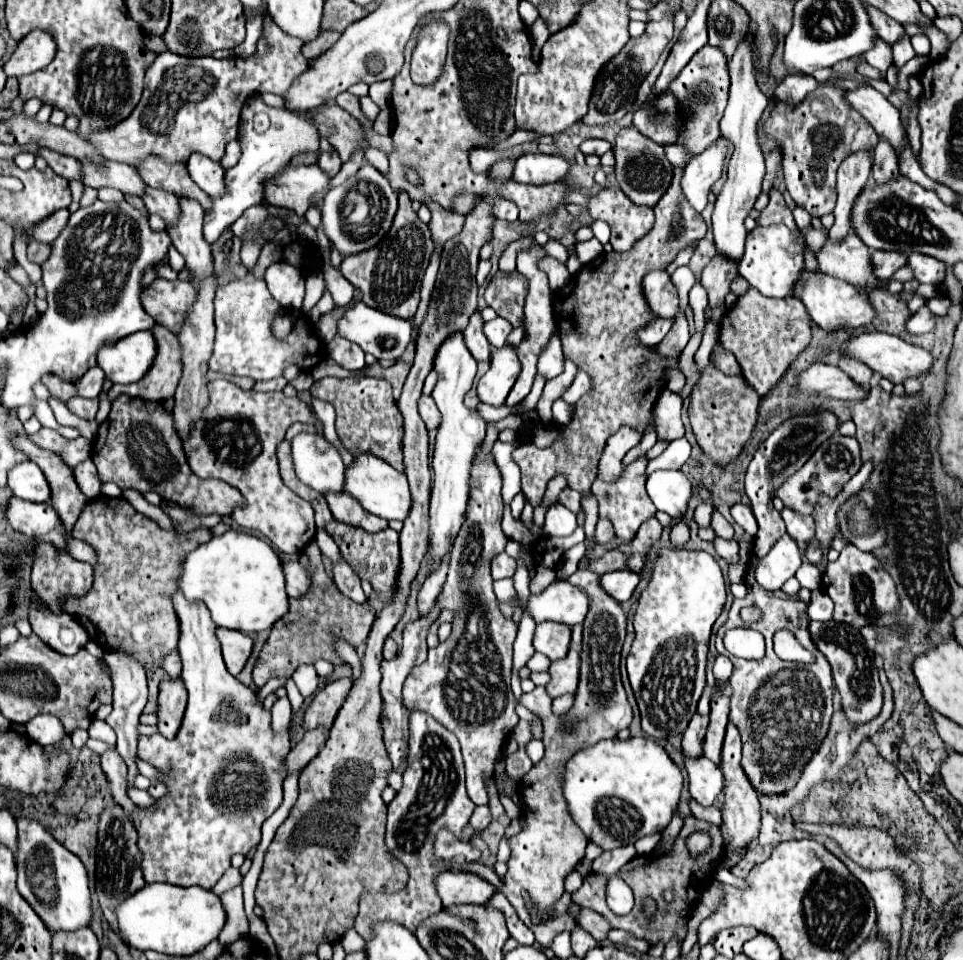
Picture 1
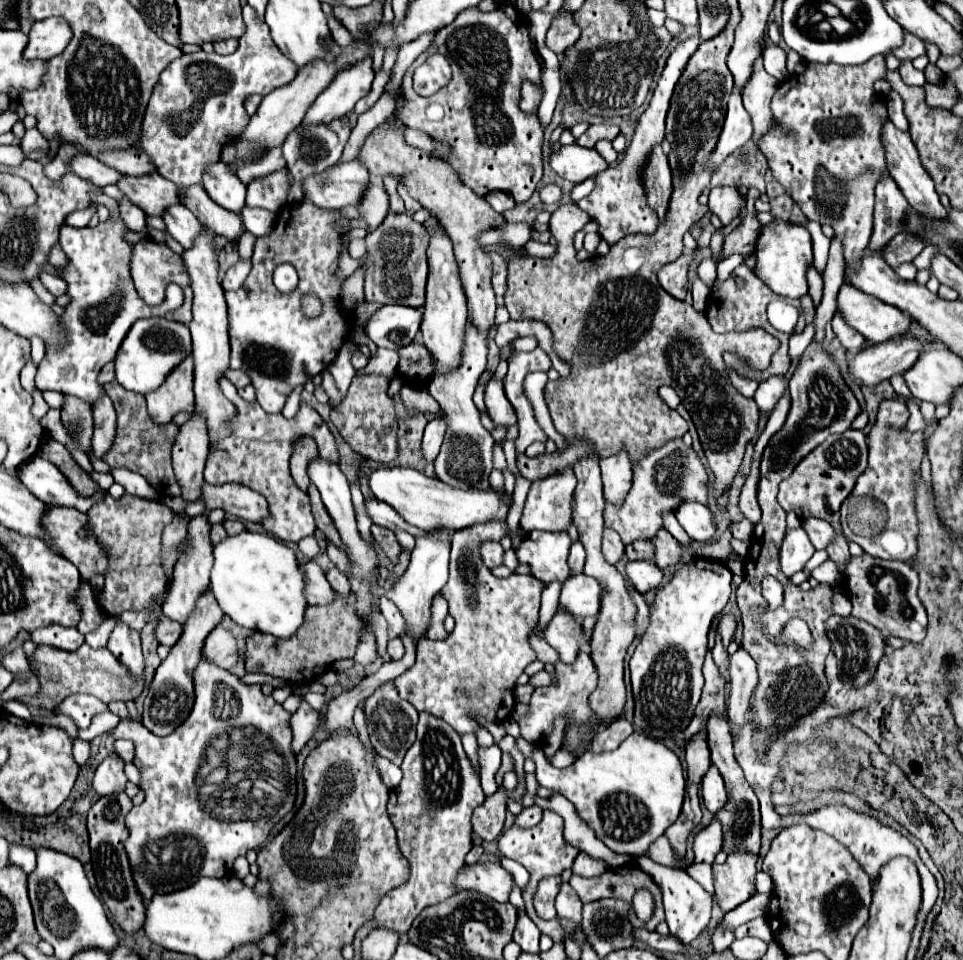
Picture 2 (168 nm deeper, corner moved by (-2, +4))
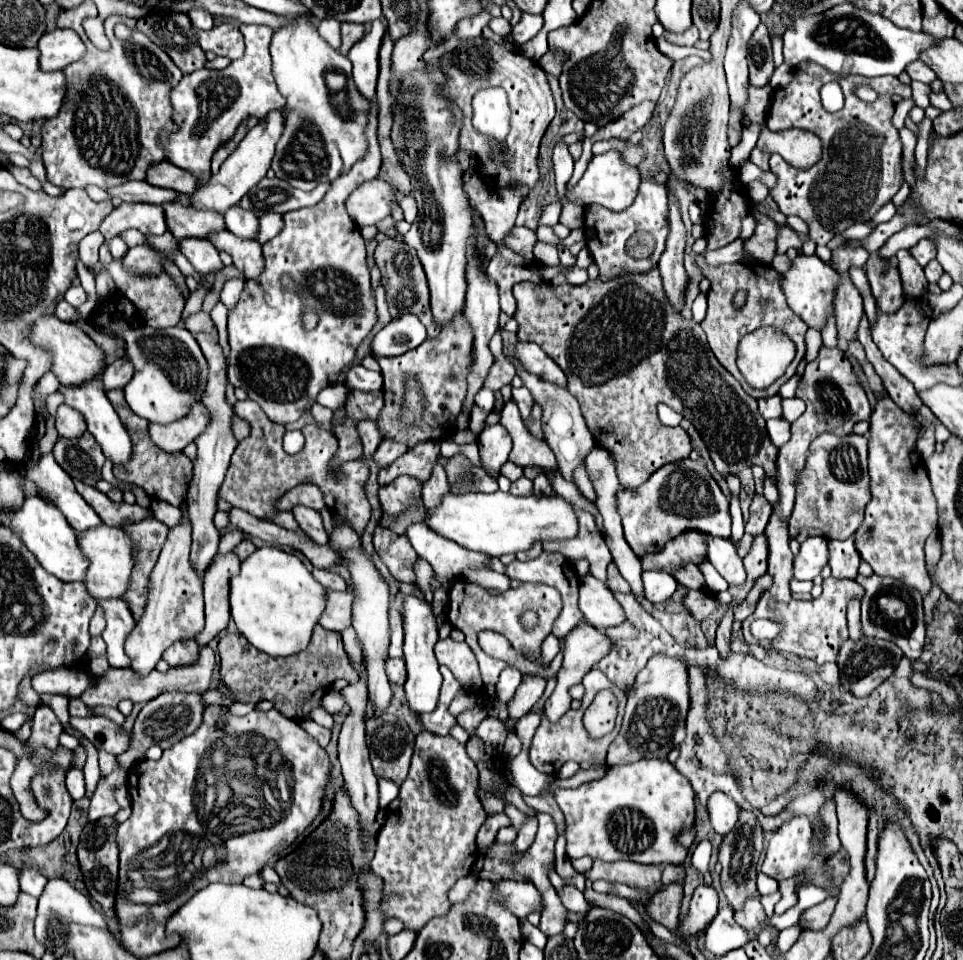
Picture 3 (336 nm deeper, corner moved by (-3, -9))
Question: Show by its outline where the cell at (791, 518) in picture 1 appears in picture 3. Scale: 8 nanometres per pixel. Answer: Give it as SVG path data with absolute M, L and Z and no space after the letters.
M853 538L847 540L829 540L829 566L835 578L855 580L859 568L859 552L855 550Z

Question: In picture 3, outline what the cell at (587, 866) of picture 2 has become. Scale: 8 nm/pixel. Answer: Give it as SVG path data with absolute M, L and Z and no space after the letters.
M595 860L593 868L583 876L591 882L607 880L607 882L623 882L633 888L659 888L663 866L657 864L639 864L631 861L601 862Z

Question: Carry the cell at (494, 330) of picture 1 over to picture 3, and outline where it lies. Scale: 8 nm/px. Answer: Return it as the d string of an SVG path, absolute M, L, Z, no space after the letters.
M517 342L515 348L515 360L523 366L523 370L539 376L541 380L547 380L555 386L565 386L567 378L563 370L537 346L531 342Z

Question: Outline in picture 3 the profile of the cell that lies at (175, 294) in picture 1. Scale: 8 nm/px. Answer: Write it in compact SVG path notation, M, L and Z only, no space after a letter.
M195 312L187 318L183 318L183 326L189 332L213 332L215 330L215 324L207 312Z

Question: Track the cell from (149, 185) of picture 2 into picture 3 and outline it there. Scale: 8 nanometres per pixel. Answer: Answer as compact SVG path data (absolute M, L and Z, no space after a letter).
M175 200L175 204L163 204L167 230L177 238L207 238L209 232L225 228L223 216L211 210L197 210L191 206L183 206Z

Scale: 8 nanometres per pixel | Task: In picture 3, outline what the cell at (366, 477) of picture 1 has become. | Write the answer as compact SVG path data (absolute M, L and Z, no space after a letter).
M501 490L493 494L447 494L435 512L425 512L427 528L443 538L457 542L469 550L487 552L489 556L515 554L527 550L535 540L571 538L577 534L577 516L559 496L519 498Z

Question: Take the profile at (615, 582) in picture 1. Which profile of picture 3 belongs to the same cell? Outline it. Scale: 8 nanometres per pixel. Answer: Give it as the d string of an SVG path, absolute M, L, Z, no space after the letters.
M643 572L643 584L645 584L645 598L651 602L651 604L661 604L661 602L667 602L675 588L677 588L677 582L671 574L667 572Z

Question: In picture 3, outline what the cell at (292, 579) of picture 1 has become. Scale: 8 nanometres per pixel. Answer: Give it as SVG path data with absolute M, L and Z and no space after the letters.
M327 590L327 608L323 610L323 616L319 618L319 624L327 630L341 632L351 624L351 592L333 592Z

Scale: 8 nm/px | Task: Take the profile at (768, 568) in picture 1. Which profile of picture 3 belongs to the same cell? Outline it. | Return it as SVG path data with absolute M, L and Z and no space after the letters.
M807 538L793 560L793 578L813 580L827 564L827 538Z

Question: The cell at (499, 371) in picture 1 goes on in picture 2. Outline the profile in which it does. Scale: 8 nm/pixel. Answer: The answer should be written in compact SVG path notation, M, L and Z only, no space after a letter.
M492 379L486 385L484 399L486 399L486 411L496 427L512 427L516 423L514 409L510 407L510 401L506 399L506 395L502 391L502 381Z

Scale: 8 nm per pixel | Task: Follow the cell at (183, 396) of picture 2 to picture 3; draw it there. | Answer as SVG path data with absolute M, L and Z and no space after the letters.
M201 402L191 406L191 412L183 420L171 424L149 424L151 440L165 452L181 452L189 442L193 442L209 424L209 414Z

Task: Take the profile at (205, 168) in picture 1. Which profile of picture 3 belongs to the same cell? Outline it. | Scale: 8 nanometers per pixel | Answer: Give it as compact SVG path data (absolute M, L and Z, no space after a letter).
M239 204L235 206L235 210L227 210L223 214L225 218L225 226L229 232L233 232L239 238L255 238L257 236L257 216L253 212L247 212L245 208L239 208Z

